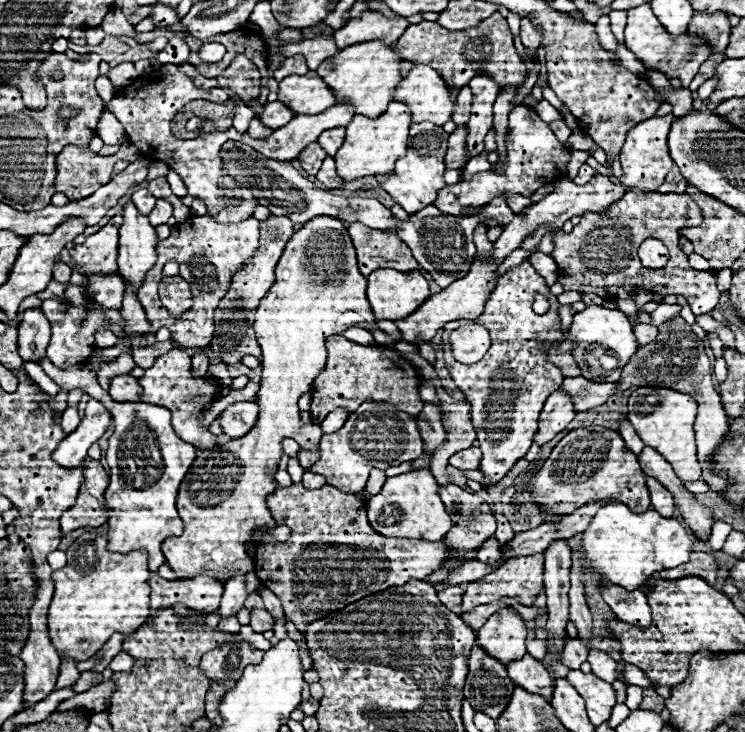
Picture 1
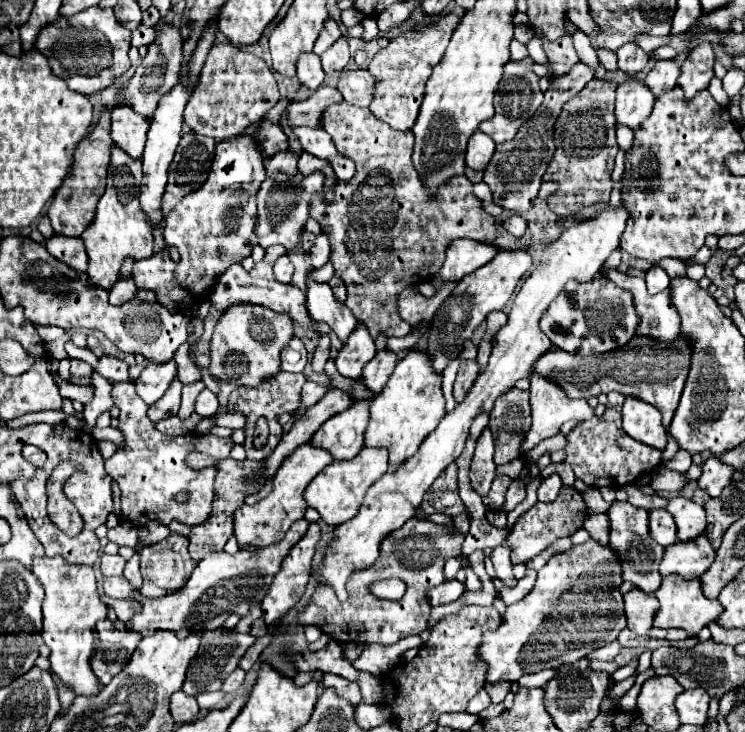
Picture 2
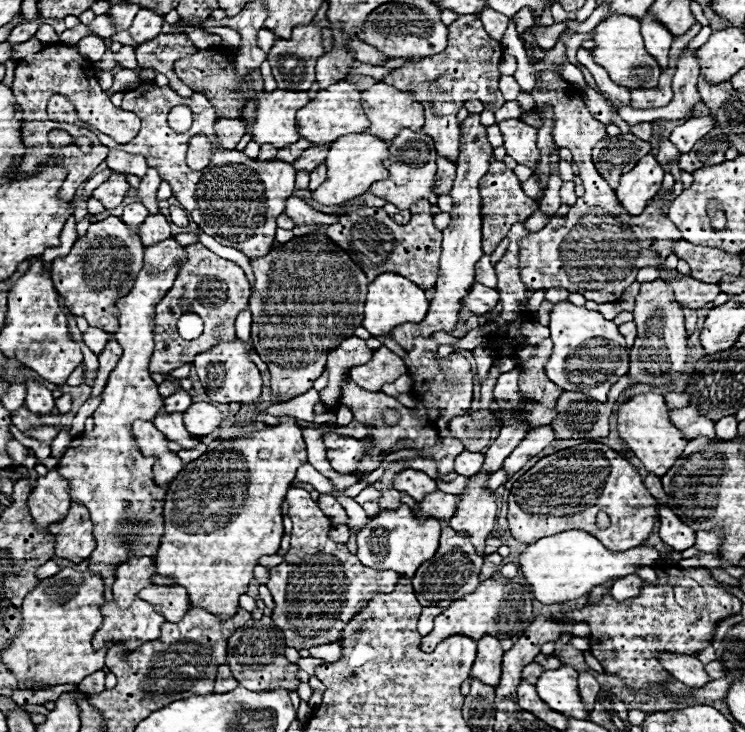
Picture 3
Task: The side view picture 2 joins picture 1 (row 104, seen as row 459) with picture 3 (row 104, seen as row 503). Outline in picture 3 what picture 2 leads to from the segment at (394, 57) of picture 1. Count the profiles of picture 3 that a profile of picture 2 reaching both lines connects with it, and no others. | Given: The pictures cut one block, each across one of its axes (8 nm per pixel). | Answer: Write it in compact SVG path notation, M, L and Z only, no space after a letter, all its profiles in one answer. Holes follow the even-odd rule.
M340 80L326 90L318 90L316 98L312 98L304 108L296 112L296 128L302 138L310 140L312 144L328 144L336 142L340 136L352 132L368 132L370 120L366 118L362 104L360 104L360 90L356 84L348 80Z

